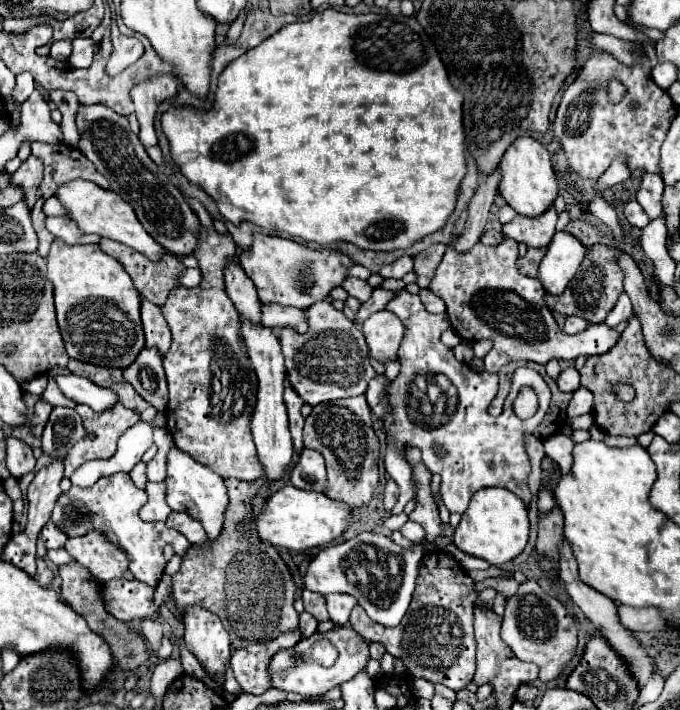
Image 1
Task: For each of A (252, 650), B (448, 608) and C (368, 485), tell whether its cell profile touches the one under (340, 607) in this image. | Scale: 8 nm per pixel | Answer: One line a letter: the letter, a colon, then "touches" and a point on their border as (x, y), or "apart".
A: apart
B: touches (350, 613)
C: apart

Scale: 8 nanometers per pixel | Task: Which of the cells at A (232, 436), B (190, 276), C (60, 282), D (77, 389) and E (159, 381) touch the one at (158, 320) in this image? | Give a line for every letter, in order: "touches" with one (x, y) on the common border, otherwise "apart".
A: touches (169, 328)
B: apart
C: touches (141, 322)
D: apart
E: touches (156, 347)

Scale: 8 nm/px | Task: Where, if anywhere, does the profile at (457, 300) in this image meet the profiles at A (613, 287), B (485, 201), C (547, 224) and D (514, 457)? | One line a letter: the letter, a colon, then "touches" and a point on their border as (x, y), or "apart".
A: touches (547, 304)
B: touches (464, 250)
C: touches (513, 239)
D: touches (449, 318)

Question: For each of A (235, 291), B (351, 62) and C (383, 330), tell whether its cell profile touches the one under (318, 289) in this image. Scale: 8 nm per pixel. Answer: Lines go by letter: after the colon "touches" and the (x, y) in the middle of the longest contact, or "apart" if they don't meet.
A: touches (250, 279)
B: touches (298, 240)
C: apart

